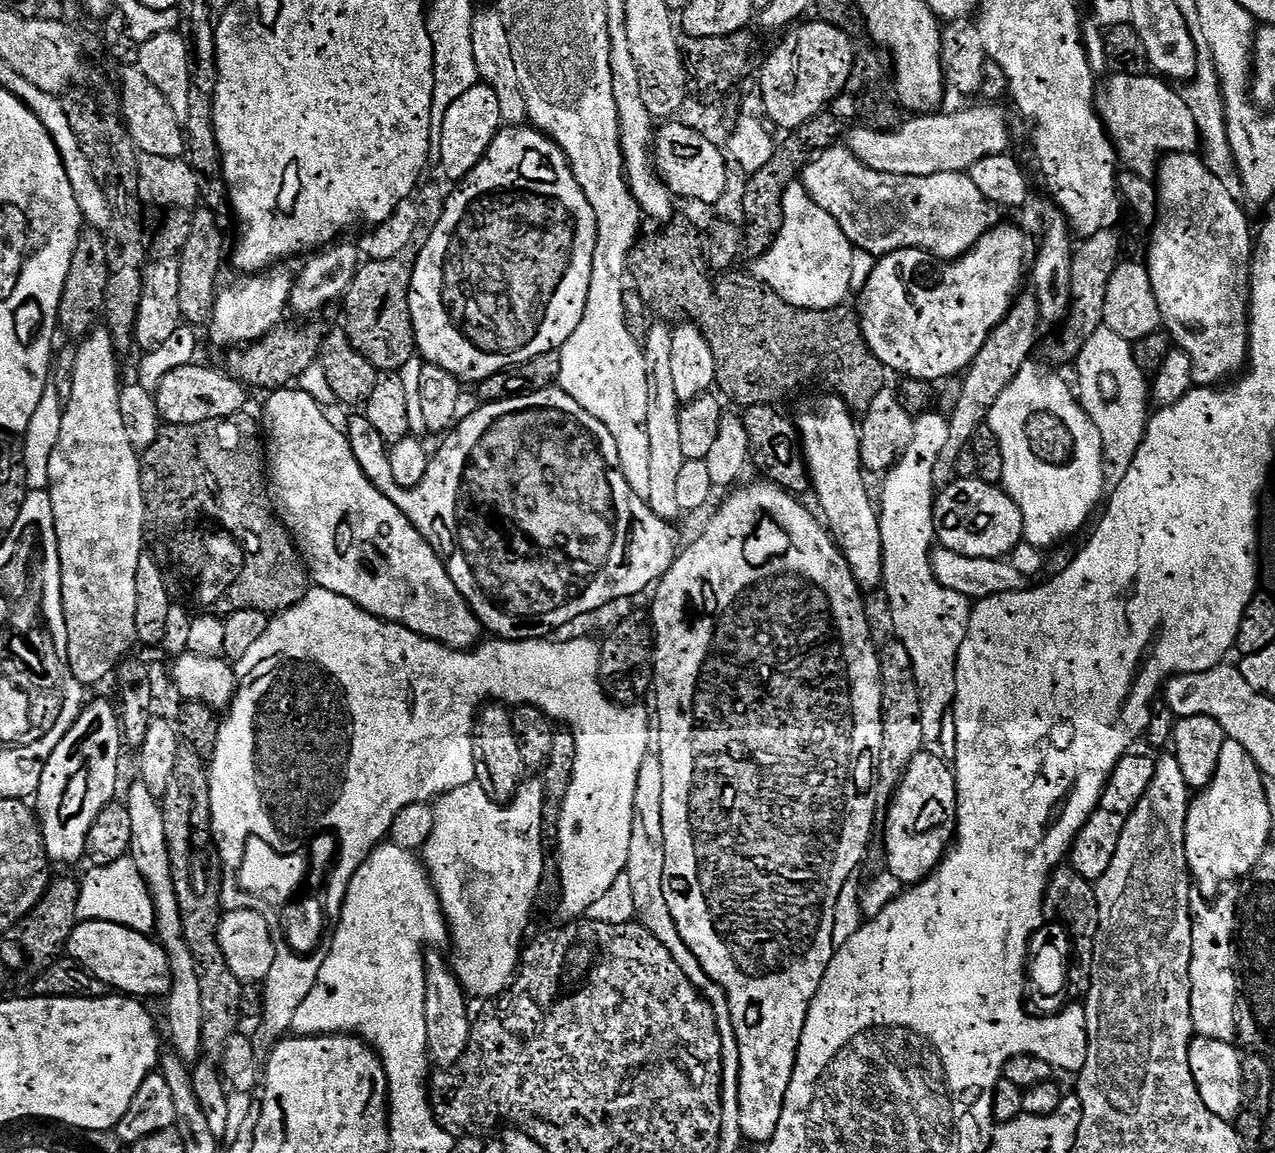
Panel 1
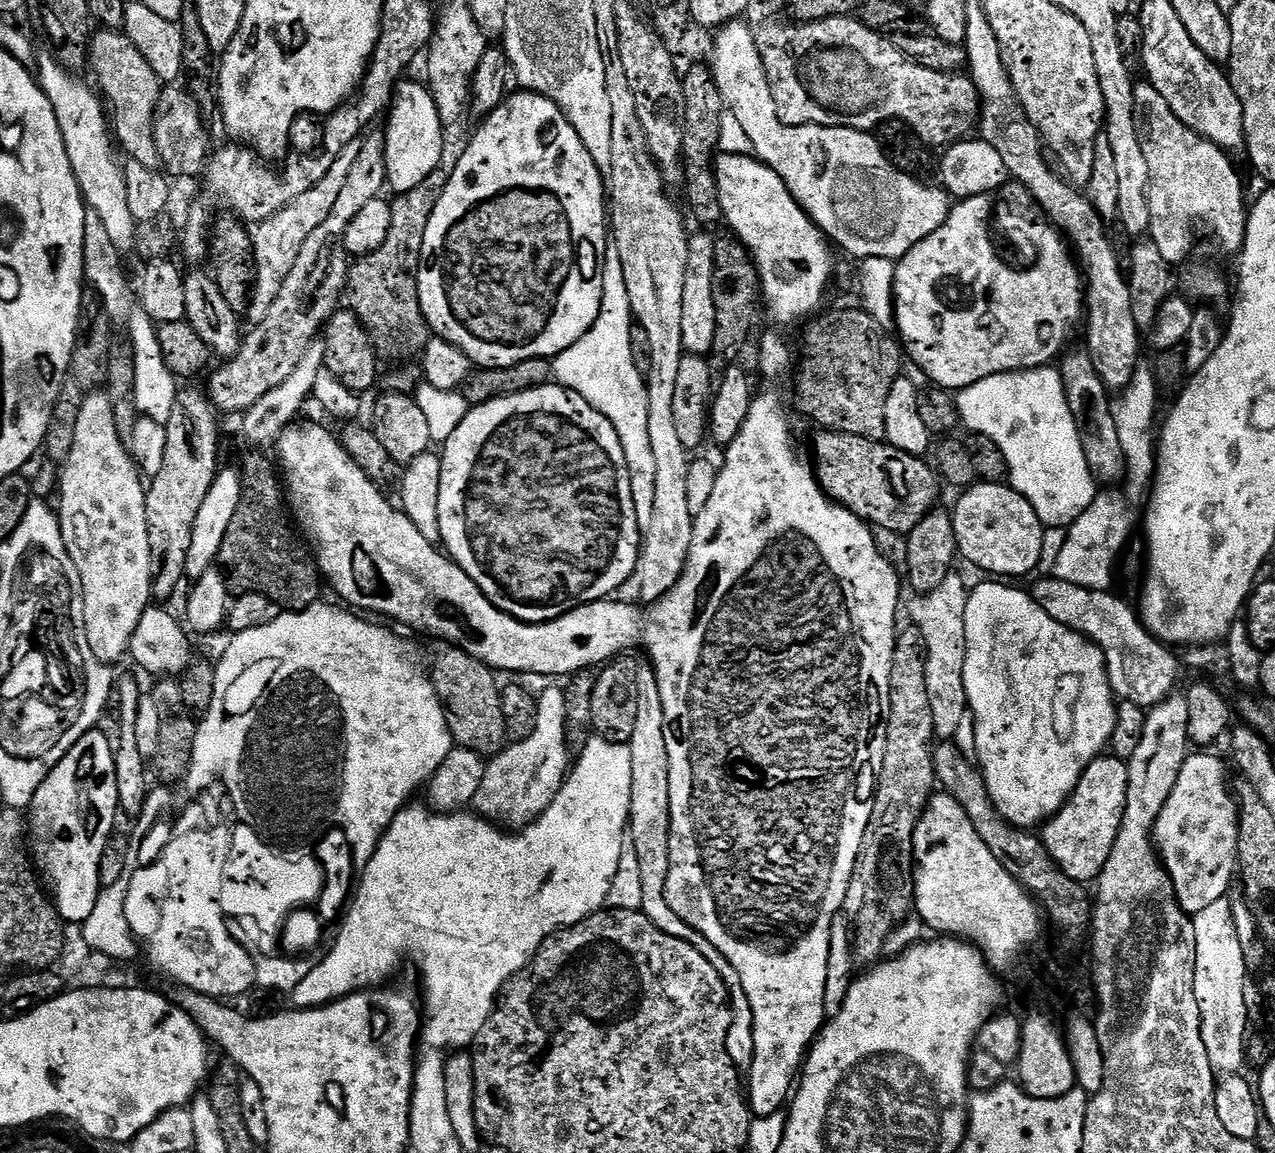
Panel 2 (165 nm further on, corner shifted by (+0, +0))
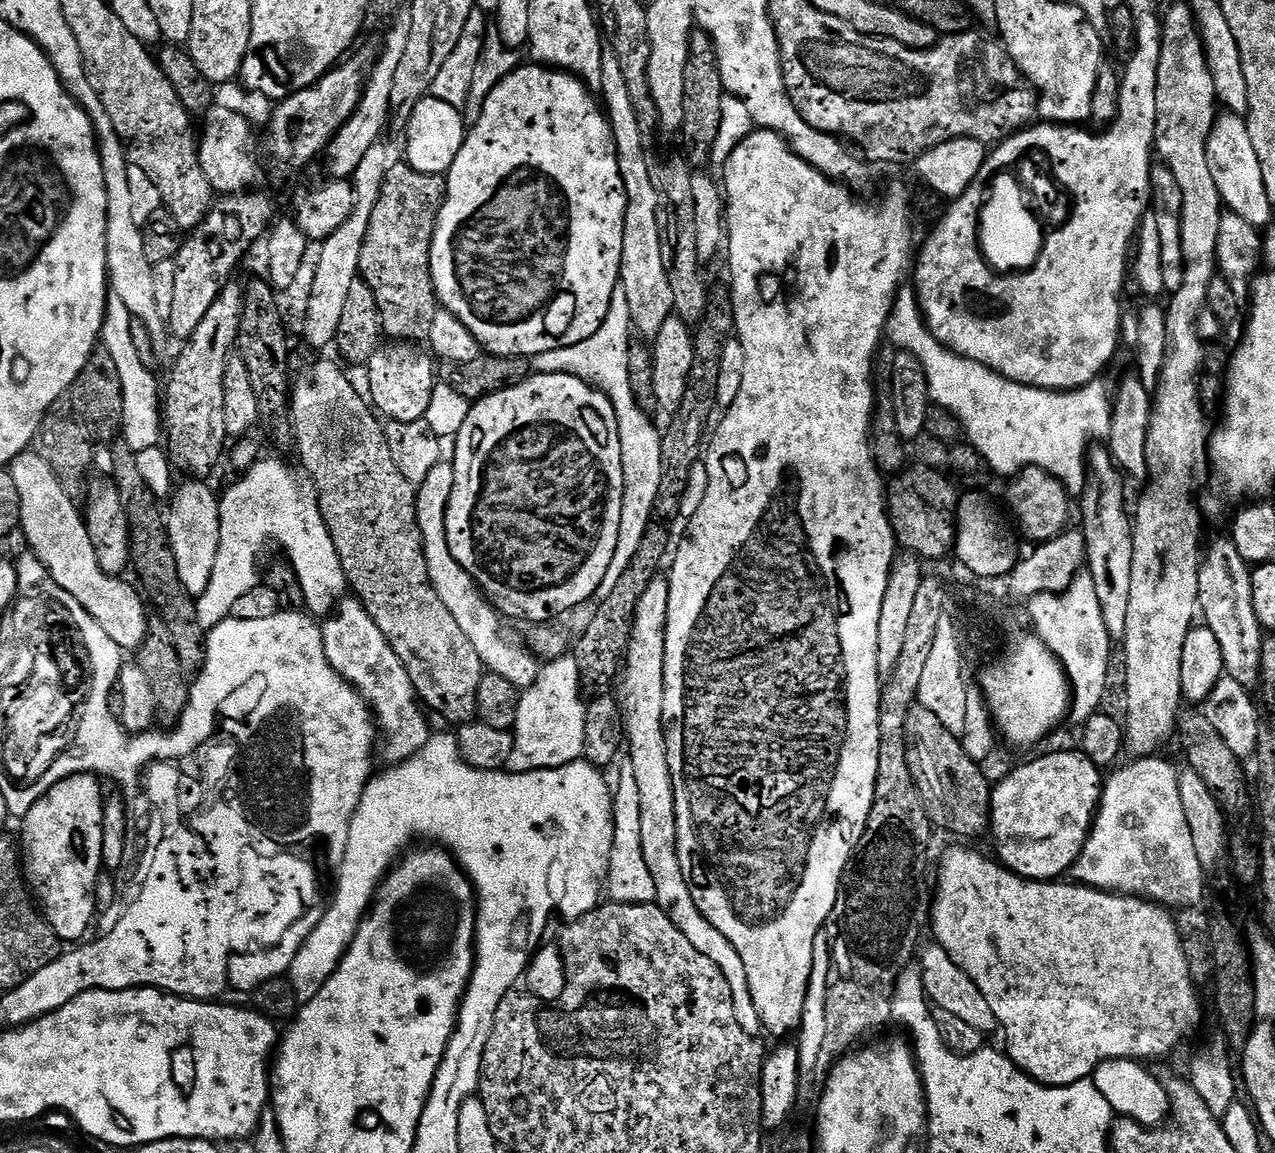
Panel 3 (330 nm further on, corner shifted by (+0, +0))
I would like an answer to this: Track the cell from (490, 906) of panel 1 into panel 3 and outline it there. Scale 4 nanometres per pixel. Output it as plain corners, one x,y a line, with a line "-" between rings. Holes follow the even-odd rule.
565,654
547,661
536,681
520,692
518,718
512,732
514,750
507,771
513,774
561,768
585,755
586,700
580,697
582,685
575,655

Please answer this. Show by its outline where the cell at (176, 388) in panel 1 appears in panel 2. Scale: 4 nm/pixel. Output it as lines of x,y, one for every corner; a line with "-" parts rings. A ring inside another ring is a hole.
369,135
363,141
360,153
354,166
350,166
350,174
346,178
346,186
338,193
334,202
334,210
306,238
298,260
293,270
282,283
274,304
266,314
265,320
255,325
252,333
243,337
240,351
227,362
221,363
221,368
212,376
212,381
206,387
206,395
216,408
217,413
249,412
260,398
266,398
270,390
282,386
290,374
294,374
294,366
302,362
302,354
321,335
332,313
337,311
342,293
348,287
350,257
344,248
344,232
354,218
366,207
366,202
381,199
388,183
386,170
386,154
384,153
383,135

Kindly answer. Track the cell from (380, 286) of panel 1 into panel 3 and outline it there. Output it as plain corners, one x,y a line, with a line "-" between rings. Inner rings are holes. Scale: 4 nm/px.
407,162
393,163
385,174
384,185
360,255
359,275
378,298
380,327
392,342
424,342
438,311
436,291
430,274
430,250
436,219
448,193
444,176
422,174

